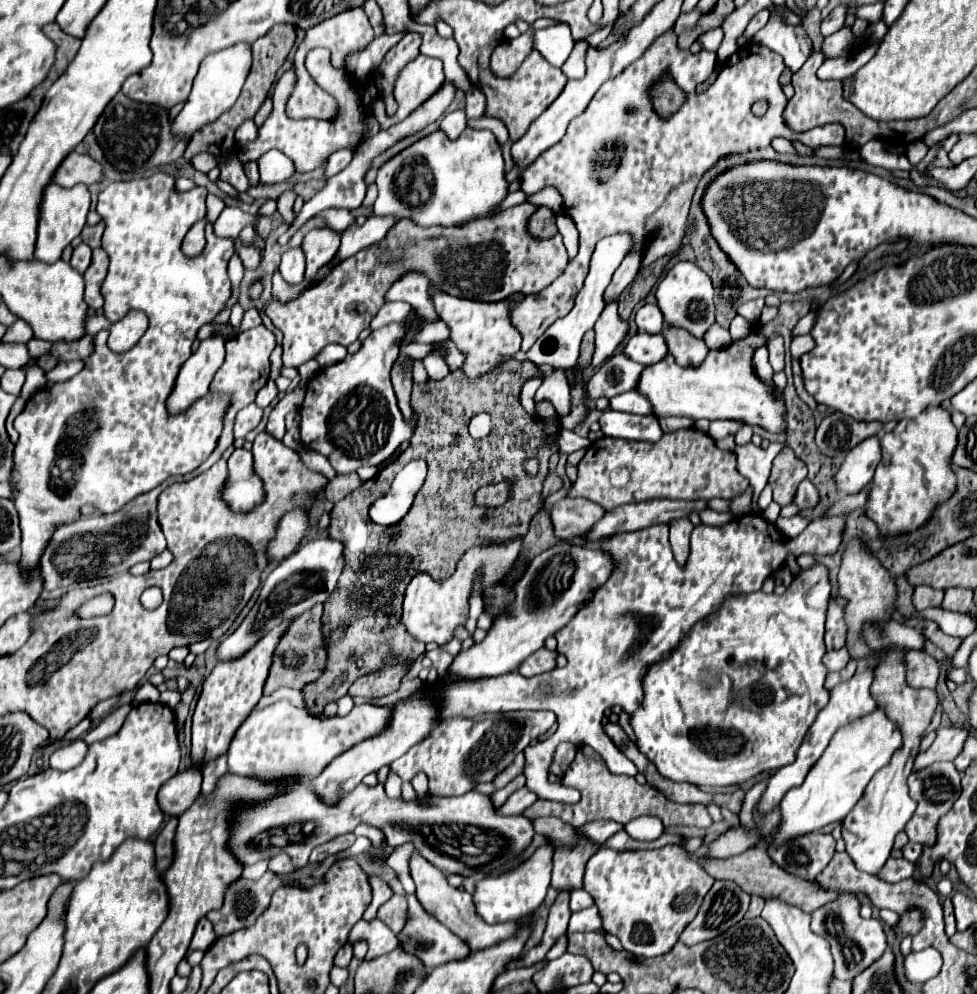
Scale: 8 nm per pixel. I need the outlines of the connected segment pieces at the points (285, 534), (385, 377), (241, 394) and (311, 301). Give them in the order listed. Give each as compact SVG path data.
M307 511L287 513L279 523L275 543L271 543L269 559L275 561L291 555L305 535L307 535Z
M399 323L385 325L377 331L373 331L363 341L363 345L357 353L347 355L337 365L319 369L317 375L307 383L305 401L299 411L301 413L301 423L299 423L301 441L309 449L325 455L337 473L353 473L365 465L377 467L383 461L387 461L399 449L399 445L403 445L413 435L413 429L409 427L409 423L405 421L405 417L397 405L397 397L395 397L391 377L389 377L391 367L399 355L399 341L403 337L405 337L403 325L399 325Z
M261 323L249 331L243 331L239 333L237 337L233 339L227 339L225 343L227 347L227 355L225 355L225 363L219 367L219 371L215 373L213 381L211 381L211 387L209 391L211 393L227 393L231 397L231 405L227 407L225 411L225 417L223 417L223 431L221 431L221 437L217 441L217 447L213 449L213 453L209 455L209 459L205 463L201 463L201 467L197 469L199 473L207 471L215 461L221 459L223 451L233 443L233 421L235 421L235 415L239 409L247 407L249 403L255 401L255 395L253 391L259 391L259 387L263 387L263 383L267 383L269 379L269 355L271 351L275 349L275 335Z
M525 201L521 205L515 205L507 211L503 211L495 219L485 219L479 223L469 223L465 227L419 227L411 223L411 219L397 221L387 235L373 243L371 247L359 251L357 255L341 261L331 269L331 273L309 285L301 297L287 301L287 303L269 303L267 305L267 317L271 323L283 333L283 363L285 367L299 367L311 359L315 359L325 345L339 343L349 345L353 343L363 329L369 327L371 319L377 315L377 311L385 305L385 295L391 289L391 285L401 279L403 275L415 271L429 277L431 287L445 291L455 297L475 299L475 301L499 301L515 291L523 291L525 295L537 295L543 291L549 283L553 283L567 267L567 251L563 247L561 235L553 235L549 239L537 239L529 233L529 217L537 211L537 205Z

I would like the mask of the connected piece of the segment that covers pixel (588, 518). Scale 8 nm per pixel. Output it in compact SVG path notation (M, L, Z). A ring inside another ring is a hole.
M561 499L551 509L551 519L555 527L555 535L559 539L585 535L593 529L593 525L603 519L605 509L599 503L589 499Z

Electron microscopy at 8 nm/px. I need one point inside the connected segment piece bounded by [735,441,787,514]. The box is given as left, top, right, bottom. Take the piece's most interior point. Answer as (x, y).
(755, 463)

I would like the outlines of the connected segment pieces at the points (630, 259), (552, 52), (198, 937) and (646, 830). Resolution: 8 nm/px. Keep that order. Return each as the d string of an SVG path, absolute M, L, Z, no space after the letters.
M635 247L635 249L623 259L623 263L619 265L619 269L617 269L615 275L613 275L613 281L611 281L611 285L607 287L607 291L605 291L605 301L607 301L607 303L619 299L619 295L623 293L623 289L635 279L637 271L639 271L639 263L641 263L641 247Z
M555 25L535 31L535 49L555 67L561 67L565 63L573 45L575 41L567 25Z
M203 917L203 919L199 921L199 925L197 925L197 931L195 931L195 935L193 935L193 941L191 941L189 951L195 951L195 949L207 951L207 949L213 945L215 939L217 939L217 935L215 935L215 931L213 931L213 925L209 923L209 919Z
M639 817L625 825L625 831L637 841L655 841L665 833L665 825L655 817Z

